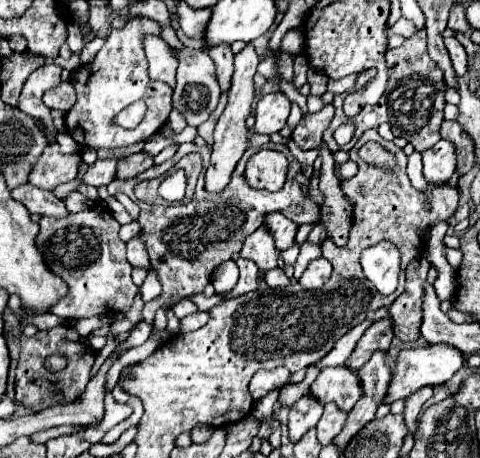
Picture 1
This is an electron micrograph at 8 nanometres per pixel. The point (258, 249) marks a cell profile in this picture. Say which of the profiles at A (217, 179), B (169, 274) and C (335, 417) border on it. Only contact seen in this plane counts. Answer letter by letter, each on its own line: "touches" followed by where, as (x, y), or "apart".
A: apart
B: touches (249, 235)
C: apart

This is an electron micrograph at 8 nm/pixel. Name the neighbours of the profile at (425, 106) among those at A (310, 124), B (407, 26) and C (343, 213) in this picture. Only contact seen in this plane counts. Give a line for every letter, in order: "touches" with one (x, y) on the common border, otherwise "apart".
A: touches (329, 122)
B: touches (412, 35)
C: touches (327, 147)

